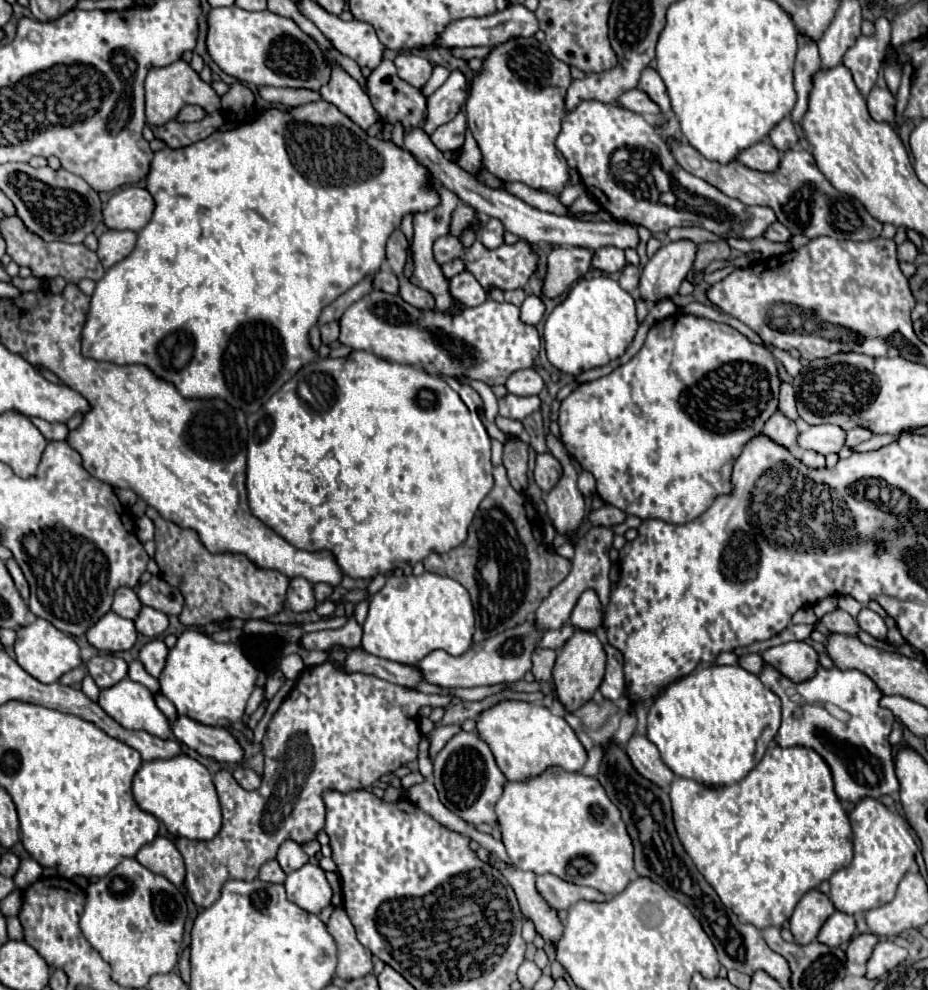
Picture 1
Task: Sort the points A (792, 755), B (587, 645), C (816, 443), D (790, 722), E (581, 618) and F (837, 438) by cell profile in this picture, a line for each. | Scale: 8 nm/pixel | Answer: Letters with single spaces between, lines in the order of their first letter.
A
B
C F
D
E

